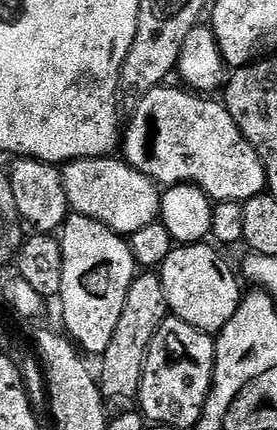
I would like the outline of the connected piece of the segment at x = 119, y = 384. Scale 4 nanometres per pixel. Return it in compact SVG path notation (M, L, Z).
M155 273L136 274L135 280L129 285L129 293L125 297L125 309L121 309L121 321L117 321L113 341L109 341L109 349L105 349L101 357L103 368L97 371L99 387L103 390L104 400L108 404L127 403L130 399L131 402L138 400L149 345L159 326L168 317L162 278Z

